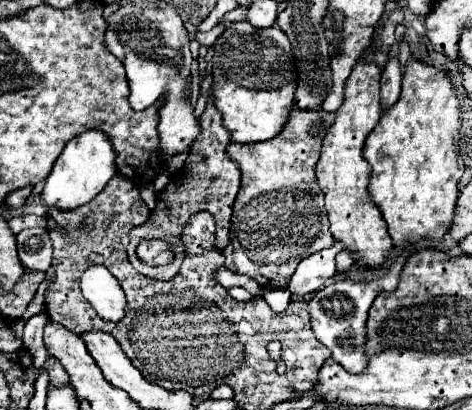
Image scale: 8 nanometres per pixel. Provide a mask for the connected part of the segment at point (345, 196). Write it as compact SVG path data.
M362 59L358 67L350 73L344 89L344 103L336 111L336 121L328 127L322 141L322 157L316 165L318 185L326 197L326 211L330 219L330 231L336 241L344 245L344 251L352 253L354 263L366 269L378 269L390 257L394 243L386 231L386 223L380 215L380 209L372 203L368 195L370 165L362 157L362 147L370 131L378 125L382 107L380 107L380 75L382 67L374 61L368 63Z

